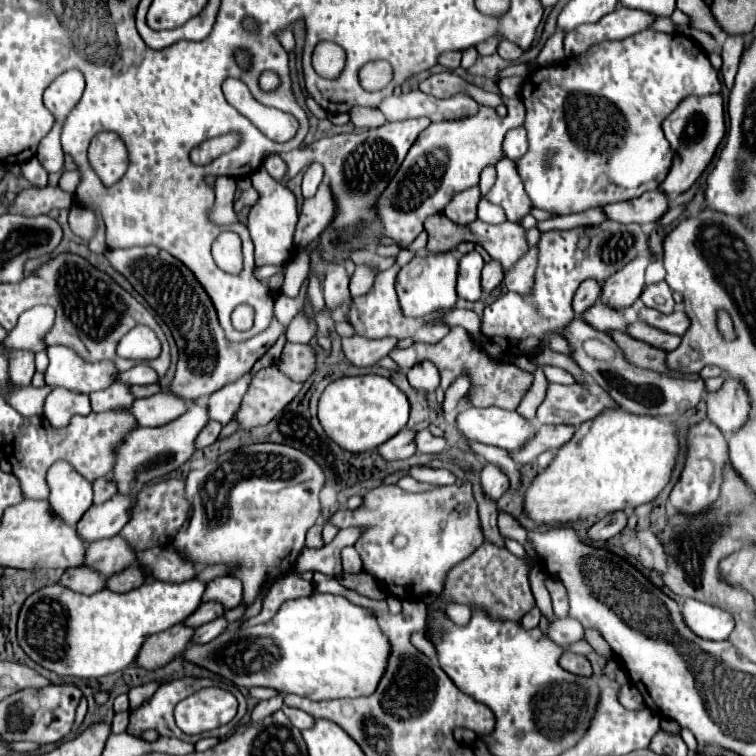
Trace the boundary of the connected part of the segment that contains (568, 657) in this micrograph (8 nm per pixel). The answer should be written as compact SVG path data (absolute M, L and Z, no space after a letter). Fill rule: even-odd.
M564 652L560 656L560 666L572 674L578 674L578 676L592 676L592 668L590 668L590 662L586 656L580 656L580 654L572 654L572 652Z

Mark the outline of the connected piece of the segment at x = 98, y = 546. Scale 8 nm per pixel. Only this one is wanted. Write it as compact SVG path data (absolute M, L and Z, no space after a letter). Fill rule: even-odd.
M112 536L108 540L92 542L90 546L86 546L82 566L92 568L98 574L108 578L108 576L132 566L134 562L136 562L136 552L120 536Z

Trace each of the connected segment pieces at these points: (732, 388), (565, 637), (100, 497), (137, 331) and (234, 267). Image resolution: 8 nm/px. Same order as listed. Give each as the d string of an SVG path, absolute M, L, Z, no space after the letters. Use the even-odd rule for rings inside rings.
M724 376L724 384L720 390L710 392L706 396L708 404L708 420L714 422L724 434L730 434L744 426L748 412L752 408L750 396L740 380Z
M554 618L548 624L548 638L558 646L568 646L584 638L584 628L574 618Z
M98 478L94 482L94 504L108 502L116 494L116 486L108 478Z
M148 326L132 328L116 348L116 354L132 360L154 360L160 352L160 342Z
M222 232L216 238L216 264L222 270L228 270L232 274L238 274L242 270L236 260L236 250L238 250L236 240L238 240L238 236L232 232Z

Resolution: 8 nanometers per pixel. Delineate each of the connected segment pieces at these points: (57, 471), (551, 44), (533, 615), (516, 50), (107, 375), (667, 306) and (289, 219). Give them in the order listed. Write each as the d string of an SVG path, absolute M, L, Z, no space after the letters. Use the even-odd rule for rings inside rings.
M56 462L46 474L46 482L50 488L50 510L64 518L68 526L76 526L92 506L92 484L66 462Z
M556 30L544 44L544 48L540 50L538 58L536 58L536 64L538 66L550 66L550 64L558 64L566 58L564 54L564 36L566 32L564 30Z
M534 608L534 610L532 610L532 612L528 612L528 614L526 614L518 624L520 624L524 630L536 628L536 626L538 626L538 622L540 622L540 616L542 616L542 614L540 614L540 610L538 610L538 608Z
M500 42L496 52L498 52L502 58L506 58L506 60L516 60L516 58L522 56L522 48L516 46L516 44L512 44L512 42Z
M48 346L46 354L50 358L46 370L48 386L62 386L72 392L90 394L108 388L118 374L112 362L84 362L68 346Z
M664 280L652 284L650 288L646 288L646 290L642 292L640 300L642 300L648 308L656 308L656 310L660 310L662 314L672 314L672 312L674 312L672 292L670 292L670 288L668 288L668 284L666 284Z
M260 166L252 176L252 186L258 192L258 202L250 208L248 214L248 230L256 248L256 266L264 266L264 264L286 264L292 254L294 254L294 244L292 244L292 234L298 222L298 210L296 206L292 206L292 216L290 214L282 214L280 218L280 206L278 206L278 194L284 194L286 198L294 198L294 194L280 182L276 182L266 170L264 166Z

